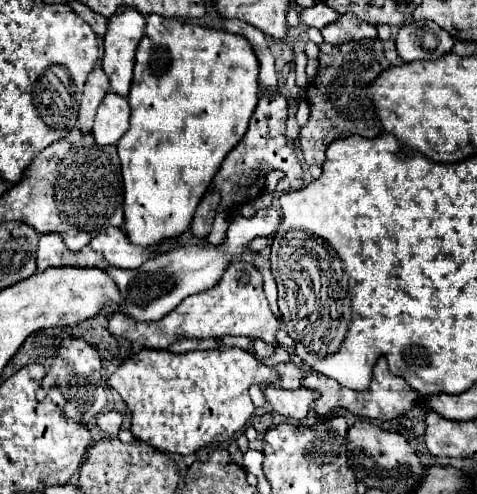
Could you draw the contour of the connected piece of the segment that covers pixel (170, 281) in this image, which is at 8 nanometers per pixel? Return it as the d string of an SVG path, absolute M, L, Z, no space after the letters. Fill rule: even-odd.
M274 207L260 209L252 219L244 219L244 217L230 219L226 243L220 247L212 247L204 243L178 247L166 255L156 255L148 259L138 269L120 269L112 265L104 265L104 271L114 279L114 283L122 293L124 299L122 311L126 311L130 317L138 321L156 321L168 315L168 311L178 307L186 297L214 287L220 281L226 267L248 249L248 243L254 237L270 237L278 229L278 225L280 225L280 215Z

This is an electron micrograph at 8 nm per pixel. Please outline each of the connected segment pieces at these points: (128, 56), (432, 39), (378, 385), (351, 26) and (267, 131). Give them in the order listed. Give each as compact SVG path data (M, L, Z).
M134 7L120 9L108 19L102 69L116 95L128 95L134 71L134 51L144 35L146 17Z
M414 21L400 29L396 37L396 51L402 61L440 59L450 53L454 39L432 21Z
M384 357L378 359L378 363L374 367L374 377L372 377L372 383L370 383L370 389L368 391L362 391L362 393L350 391L348 387L340 387L340 383L336 383L334 379L326 377L326 375L320 375L316 371L310 371L302 379L302 385L320 393L320 399L314 401L314 411L320 417L326 415L326 413L330 413L336 407L342 407L342 409L348 409L352 415L358 415L358 417L364 417L364 419L392 421L392 419L398 419L402 415L406 415L416 405L416 401L420 399L420 393L418 391L414 391L402 377L394 377L388 371L388 365L386 365L386 359Z
M346 13L336 23L322 29L322 37L330 45L342 45L352 39L376 39L376 35L378 33L374 25L368 25L356 19L356 15L346 15Z
M262 89L260 101L258 101L256 111L250 119L246 135L228 153L228 157L224 159L220 171L216 173L216 177L212 181L212 189L220 191L220 195L222 195L222 201L220 201L218 209L222 209L226 213L234 213L238 207L242 207L246 203L252 203L264 191L266 175L270 171L276 171L276 169L286 173L286 177L282 177L278 181L278 193L302 187L304 171L302 171L300 159L296 157L294 141L286 139L286 119L288 119L288 101L286 101L286 97L280 91L270 93L270 91Z

